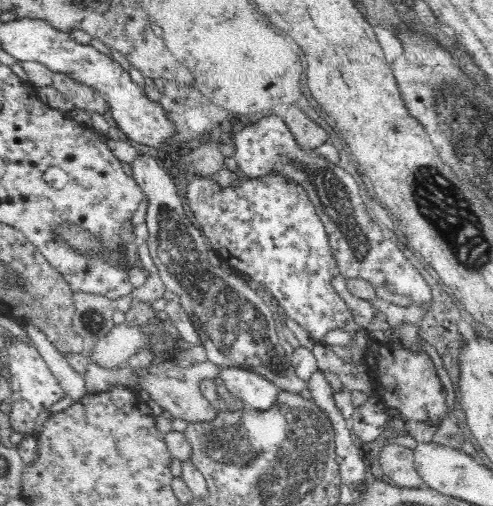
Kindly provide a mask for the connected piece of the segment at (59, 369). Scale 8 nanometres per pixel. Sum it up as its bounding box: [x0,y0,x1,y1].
[19,323,86,401]

